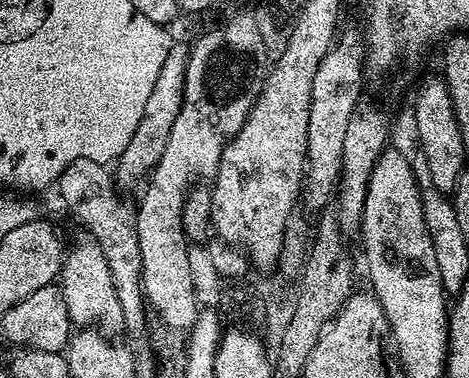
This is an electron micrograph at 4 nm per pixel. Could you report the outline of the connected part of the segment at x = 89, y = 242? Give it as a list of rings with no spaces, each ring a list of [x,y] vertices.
[[[90,237],[79,239],[70,244],[63,256],[63,267],[59,271],[57,286],[63,293],[63,300],[72,324],[83,329],[98,328],[100,332],[115,337],[125,327],[121,301],[113,285],[113,273],[109,273],[109,261],[105,261],[105,253],[101,253],[101,245]]]

